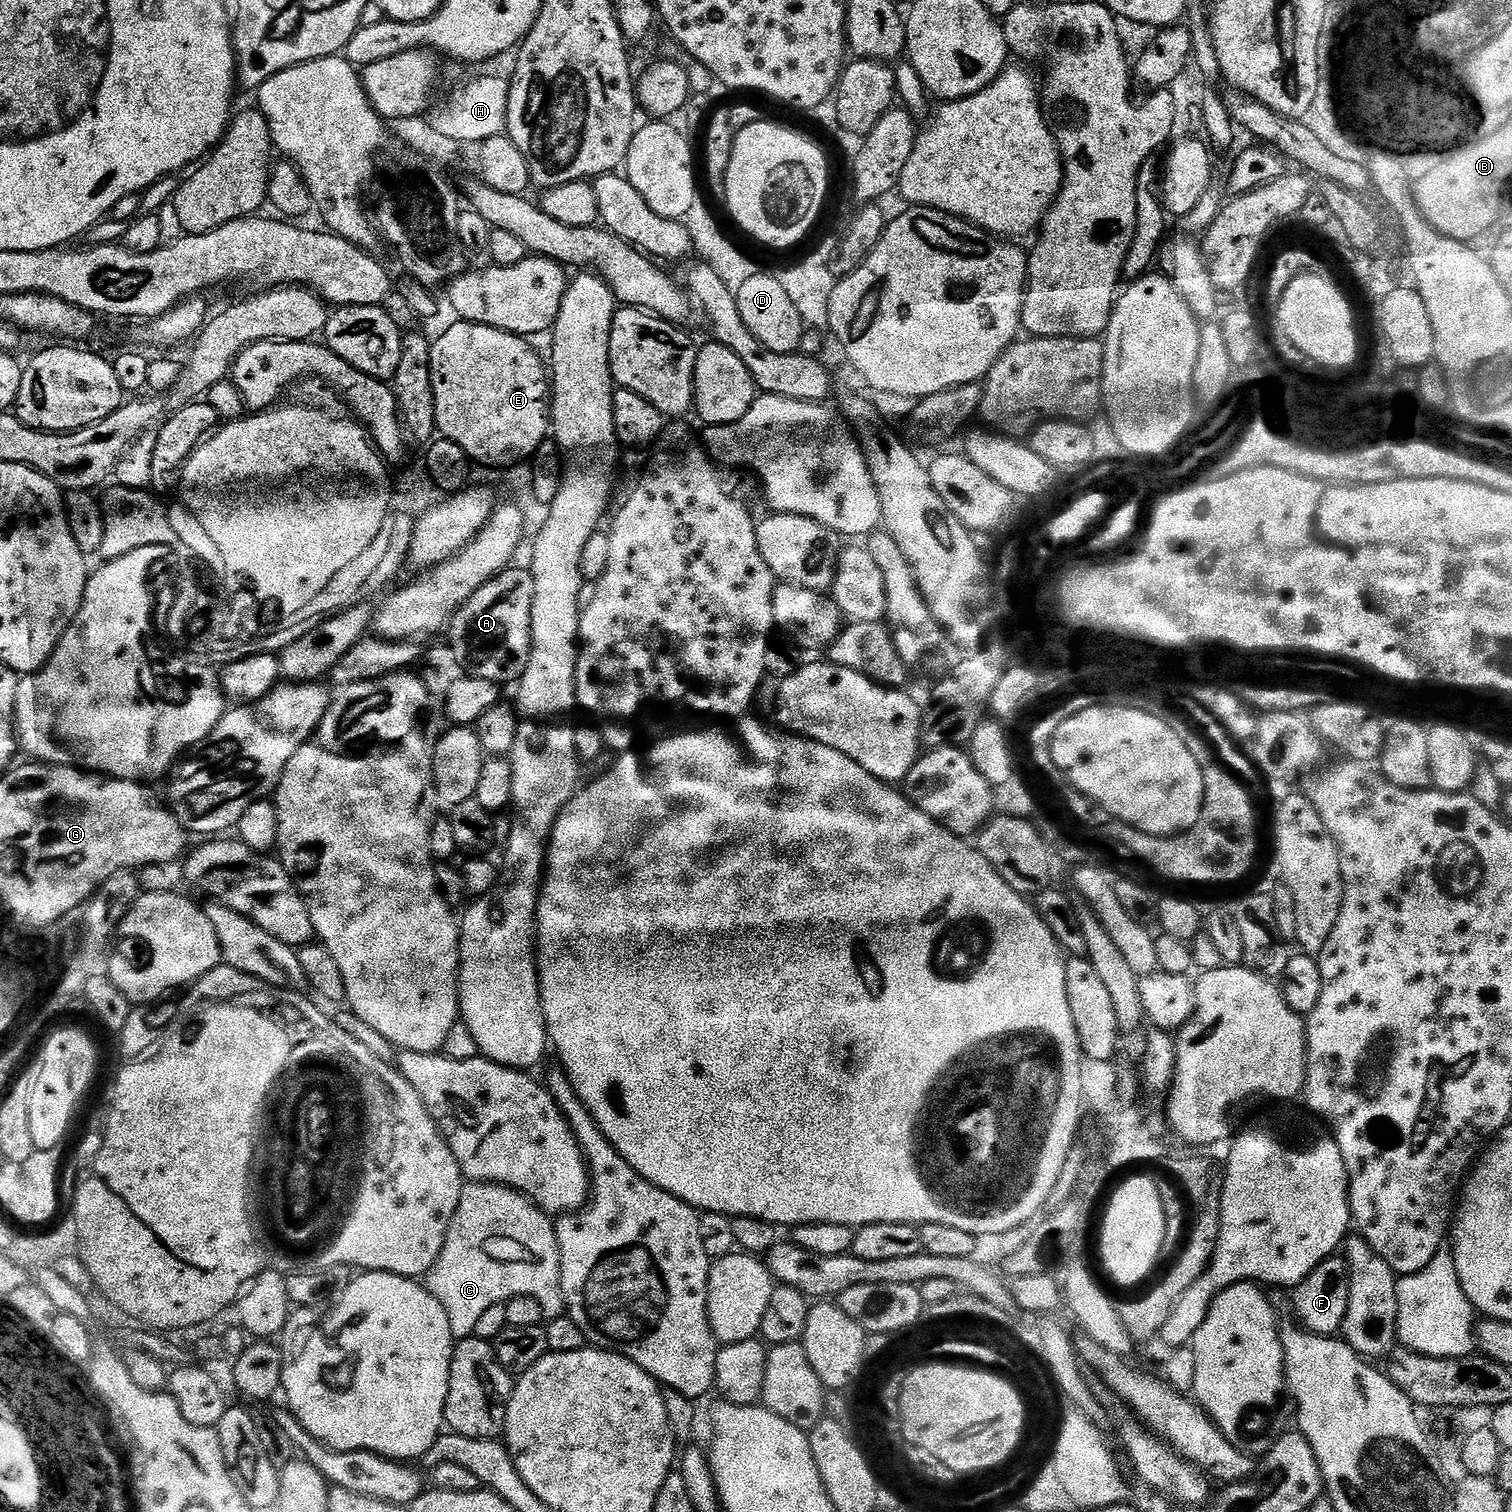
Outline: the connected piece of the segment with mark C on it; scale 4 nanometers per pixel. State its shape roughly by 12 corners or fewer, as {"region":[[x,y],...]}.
{"region":[[465,1183],[426,1277],[457,1341],[490,1306],[563,1317],[553,1217]]}

